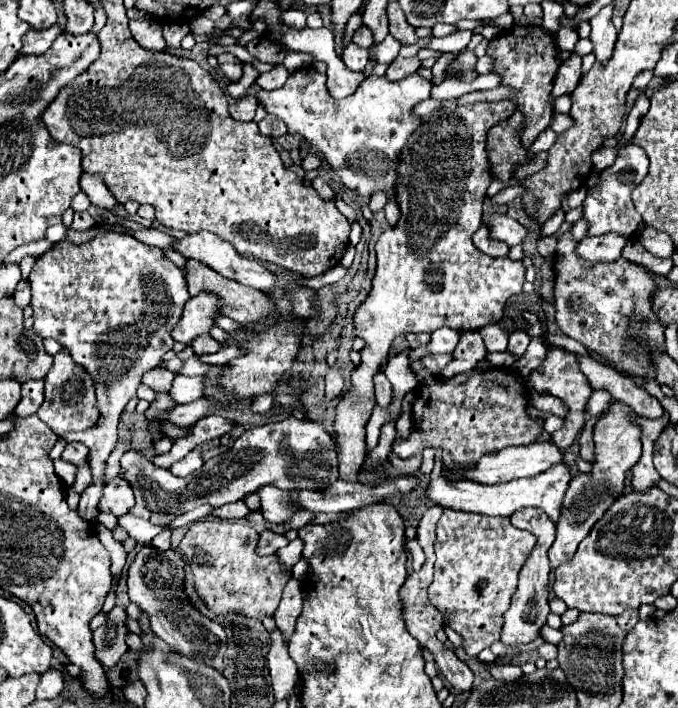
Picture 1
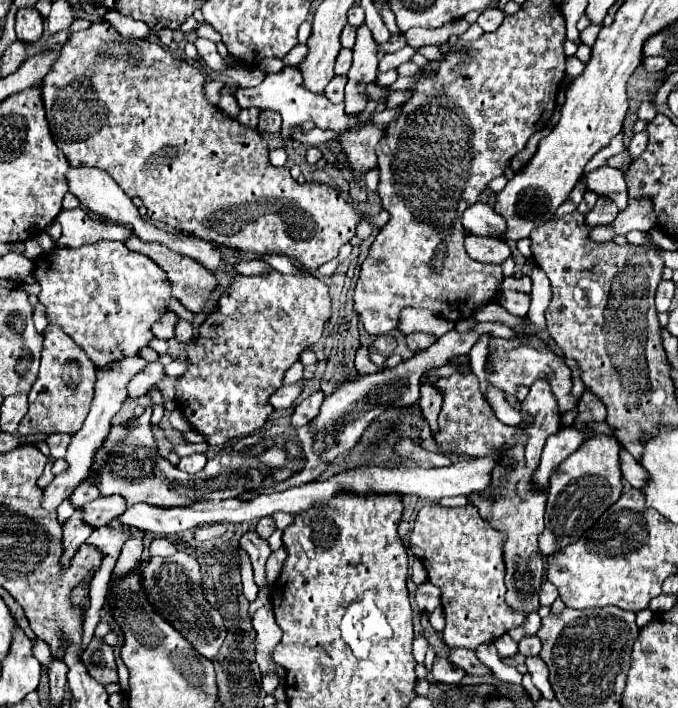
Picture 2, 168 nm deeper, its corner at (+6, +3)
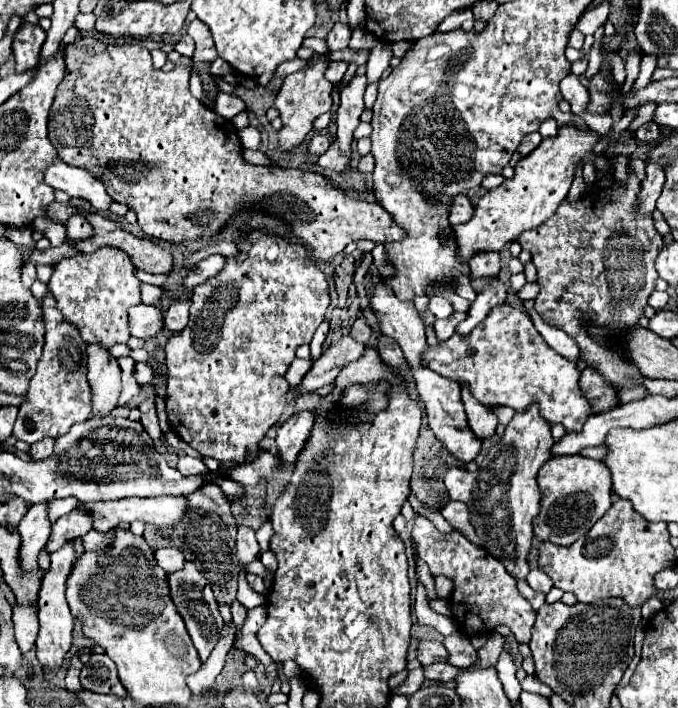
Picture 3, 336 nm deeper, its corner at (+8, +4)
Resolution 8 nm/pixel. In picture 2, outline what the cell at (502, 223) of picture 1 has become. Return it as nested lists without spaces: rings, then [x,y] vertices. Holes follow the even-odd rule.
[[[482,202],[472,204],[468,208],[468,212],[464,212],[462,224],[468,232],[478,234],[478,236],[496,236],[496,234],[504,232],[504,218],[496,216],[494,208],[490,208],[488,204],[482,204]]]

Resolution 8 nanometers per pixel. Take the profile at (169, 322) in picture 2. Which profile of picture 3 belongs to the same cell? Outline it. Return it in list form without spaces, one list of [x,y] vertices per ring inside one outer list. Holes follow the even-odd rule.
[[[136,305],[130,309],[130,333],[134,337],[150,339],[164,331],[164,313],[158,307],[150,305]]]

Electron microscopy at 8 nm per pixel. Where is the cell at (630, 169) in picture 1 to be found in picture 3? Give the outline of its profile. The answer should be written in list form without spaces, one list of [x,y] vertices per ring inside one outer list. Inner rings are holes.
[[[650,121],[650,123],[636,129],[636,139],[642,141],[642,143],[652,143],[658,137],[660,137],[660,131],[658,131],[658,125],[654,121]]]

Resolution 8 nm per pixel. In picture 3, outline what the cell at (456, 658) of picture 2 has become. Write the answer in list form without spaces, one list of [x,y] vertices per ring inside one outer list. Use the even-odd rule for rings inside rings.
[[[420,641],[418,661],[422,665],[430,665],[434,661],[446,661],[446,647],[440,641]]]

